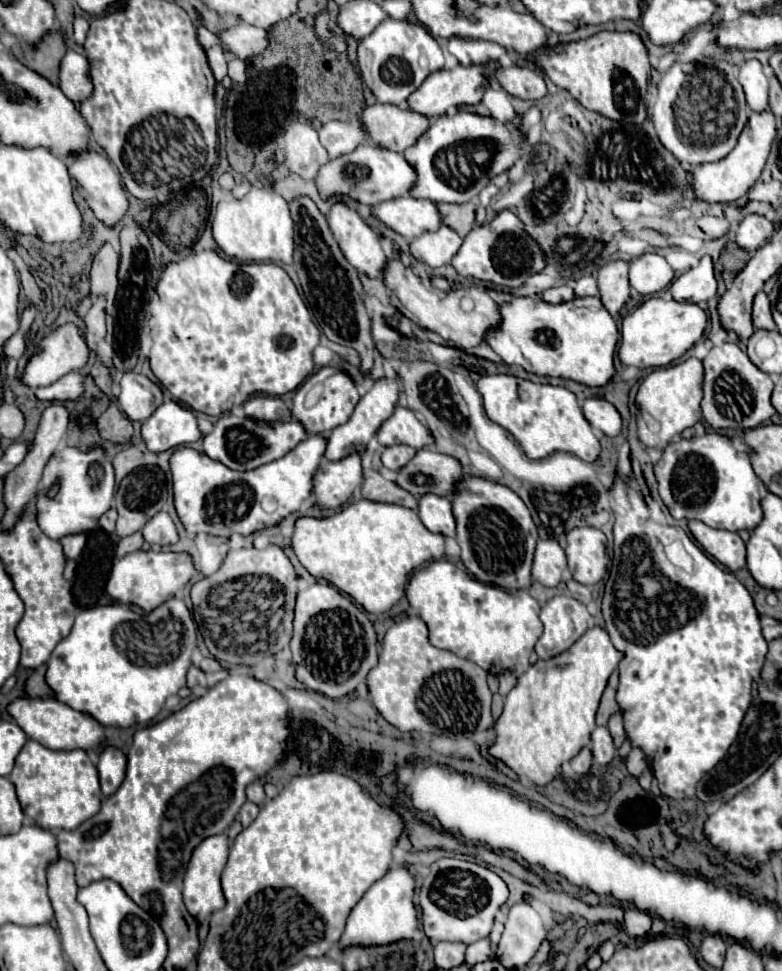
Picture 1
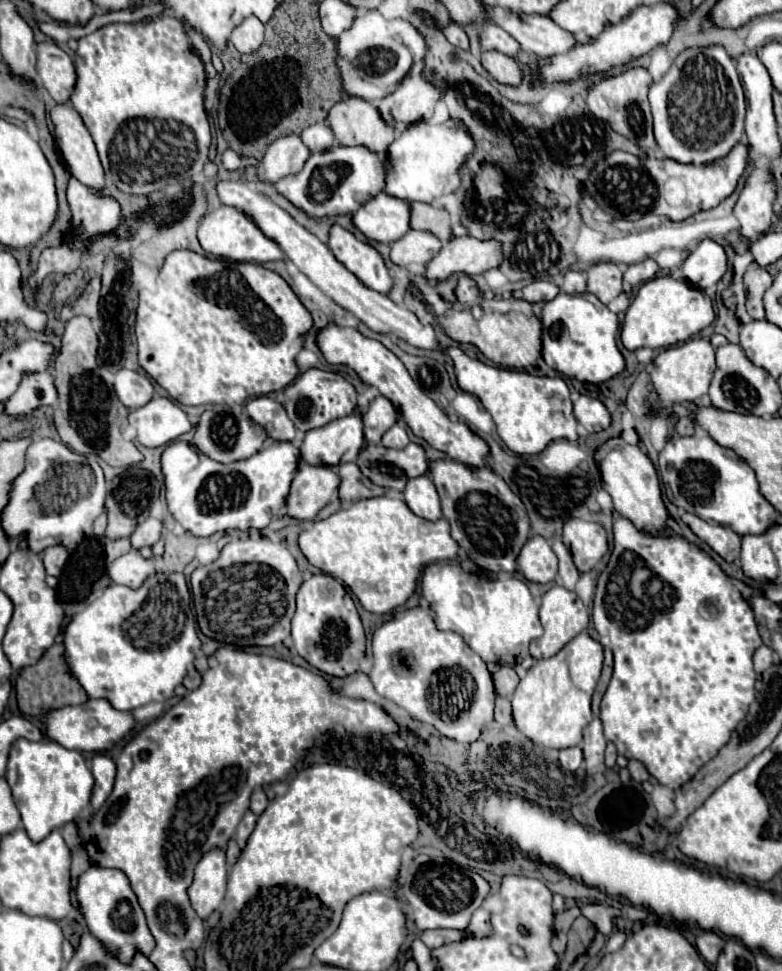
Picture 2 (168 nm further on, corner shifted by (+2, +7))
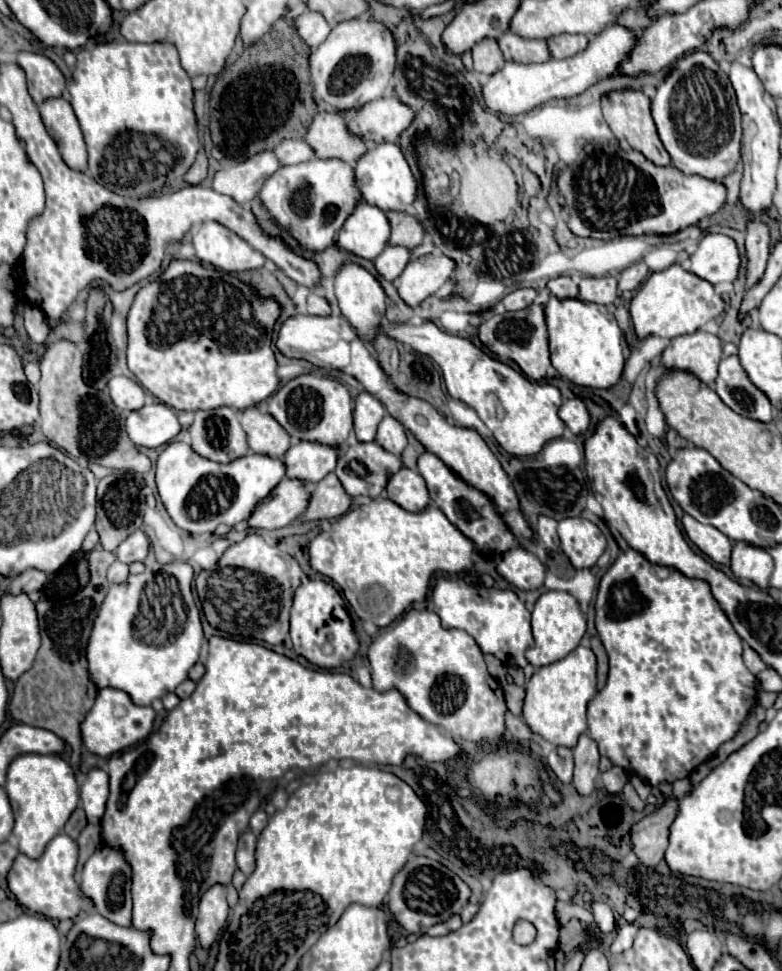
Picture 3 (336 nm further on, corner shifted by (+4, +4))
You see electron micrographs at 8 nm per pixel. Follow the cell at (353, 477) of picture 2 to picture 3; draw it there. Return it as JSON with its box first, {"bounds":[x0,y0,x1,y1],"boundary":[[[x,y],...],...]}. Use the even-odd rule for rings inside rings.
{"bounds":[305,473,353,519],"boundary":[[[329,473],[321,479],[311,493],[309,507],[305,511],[307,519],[337,519],[349,511],[353,505],[353,497],[339,485],[335,473]]]}

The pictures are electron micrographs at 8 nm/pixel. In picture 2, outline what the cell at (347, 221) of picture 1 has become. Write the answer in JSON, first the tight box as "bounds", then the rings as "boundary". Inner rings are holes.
{"bounds":[329,224,393,294],"boundary":[[[337,224],[331,228],[329,248],[333,256],[351,274],[355,274],[363,286],[367,286],[369,290],[377,290],[381,294],[389,294],[393,282],[381,254],[375,248],[371,248],[367,242],[357,240],[351,232]]]}

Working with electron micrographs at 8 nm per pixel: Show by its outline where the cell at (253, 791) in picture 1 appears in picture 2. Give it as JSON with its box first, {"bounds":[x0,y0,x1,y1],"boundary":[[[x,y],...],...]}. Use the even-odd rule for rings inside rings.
{"bounds":[251,788,267,816],"boundary":[[[257,788],[255,792],[253,792],[253,796],[251,796],[251,812],[255,814],[255,816],[261,816],[263,814],[263,810],[265,810],[265,806],[267,806],[267,796],[265,796],[265,792],[261,790],[261,788]]]}

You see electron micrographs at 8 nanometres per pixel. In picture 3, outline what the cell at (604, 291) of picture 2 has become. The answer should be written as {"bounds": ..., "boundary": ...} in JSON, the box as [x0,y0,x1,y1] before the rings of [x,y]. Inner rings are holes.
{"bounds":[579,277,617,305],"boundary":[[[583,277],[579,283],[579,299],[613,305],[617,299],[617,279],[615,277]]]}

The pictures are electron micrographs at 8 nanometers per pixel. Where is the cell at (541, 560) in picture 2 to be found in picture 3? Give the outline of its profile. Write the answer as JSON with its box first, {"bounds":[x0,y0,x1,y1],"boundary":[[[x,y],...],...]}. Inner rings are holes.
{"bounds":[497,547,545,591],"boundary":[[[511,547],[501,563],[497,565],[497,571],[517,589],[521,591],[533,591],[533,589],[539,589],[543,587],[545,583],[545,565],[541,563],[541,559],[531,551],[531,549],[525,549],[525,547]]]}

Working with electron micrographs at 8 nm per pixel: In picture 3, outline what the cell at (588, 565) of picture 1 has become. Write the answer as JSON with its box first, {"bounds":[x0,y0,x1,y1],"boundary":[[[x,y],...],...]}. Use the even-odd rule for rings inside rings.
{"bounds":[559,517,607,569],"boundary":[[[581,517],[563,519],[559,523],[561,549],[569,557],[573,569],[589,569],[603,555],[607,541],[601,529]]]}

